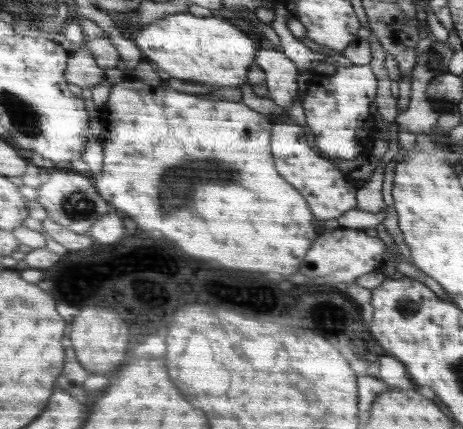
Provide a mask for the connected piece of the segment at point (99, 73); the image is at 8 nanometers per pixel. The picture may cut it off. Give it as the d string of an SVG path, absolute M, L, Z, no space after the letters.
M86 47L75 54L71 53L70 64L66 69L66 79L71 85L86 88L96 87L108 78L101 65L98 65L94 53Z

